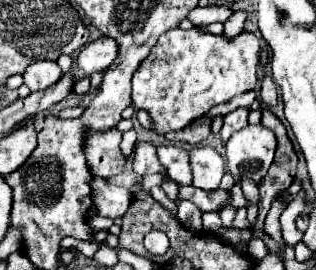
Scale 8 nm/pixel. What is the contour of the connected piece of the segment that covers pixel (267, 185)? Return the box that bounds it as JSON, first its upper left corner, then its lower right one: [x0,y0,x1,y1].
[253,108,297,234]

